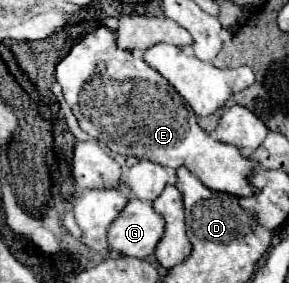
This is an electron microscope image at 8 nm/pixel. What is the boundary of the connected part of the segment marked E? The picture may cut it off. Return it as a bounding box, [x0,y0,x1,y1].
[56,27,258,197]

